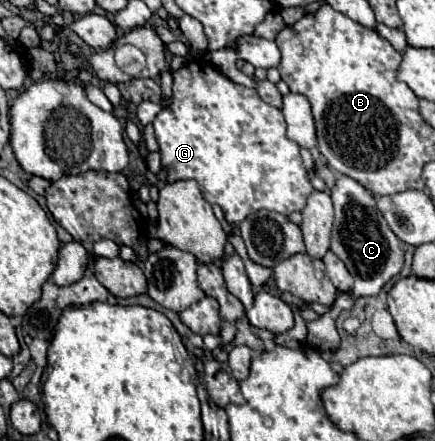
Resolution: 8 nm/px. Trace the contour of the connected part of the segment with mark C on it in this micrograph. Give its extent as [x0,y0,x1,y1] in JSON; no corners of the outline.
[330,175,404,297]

